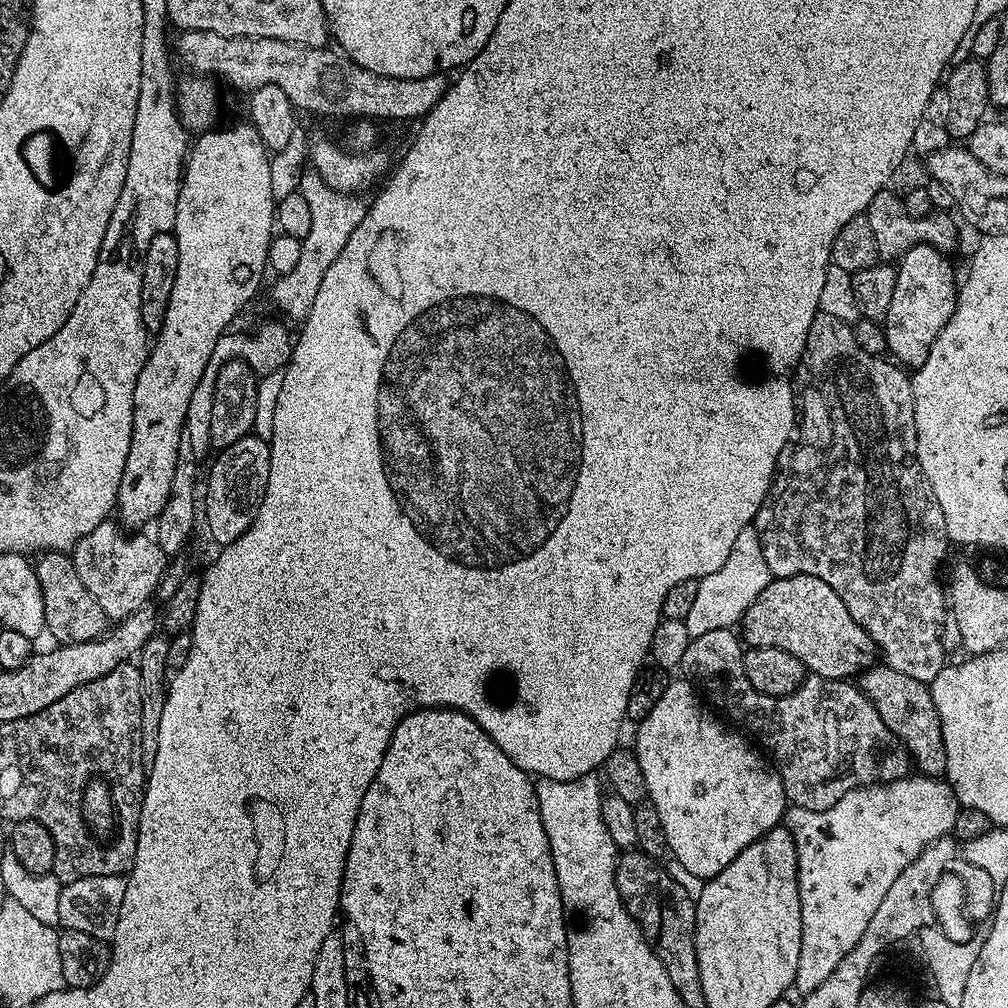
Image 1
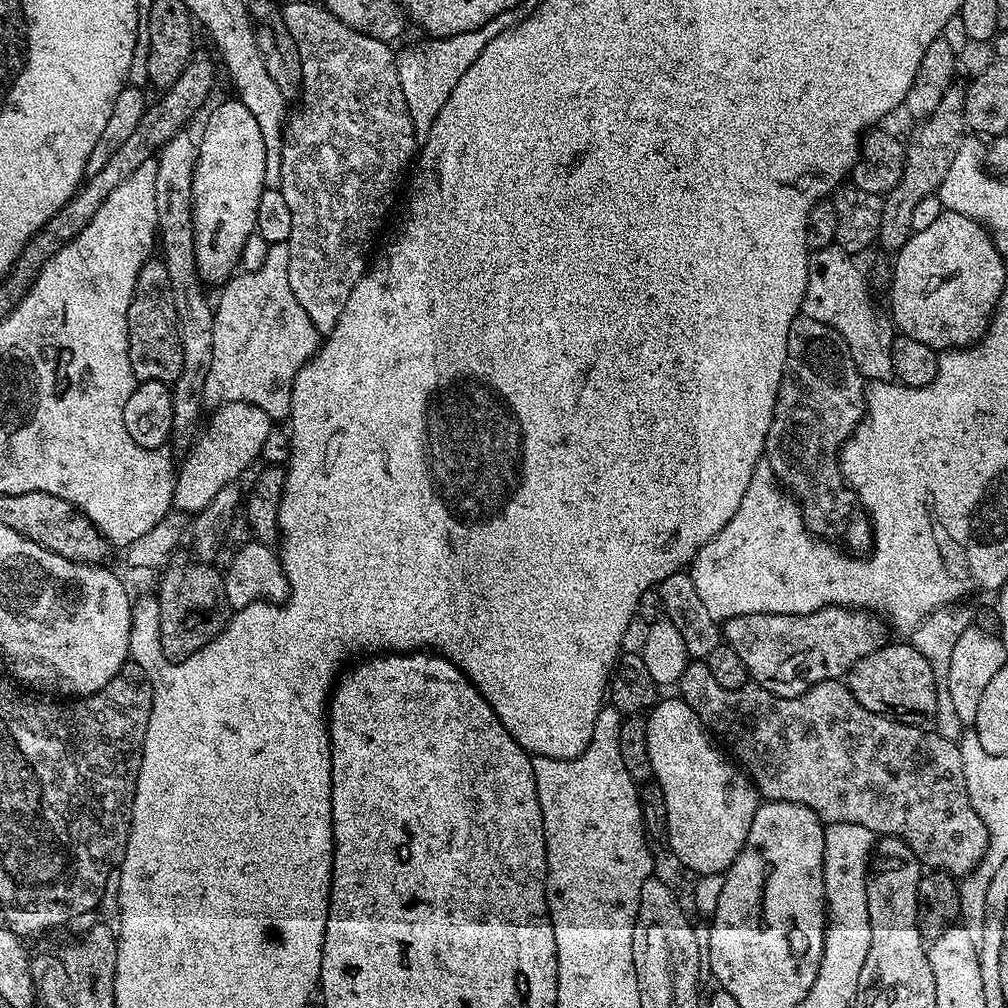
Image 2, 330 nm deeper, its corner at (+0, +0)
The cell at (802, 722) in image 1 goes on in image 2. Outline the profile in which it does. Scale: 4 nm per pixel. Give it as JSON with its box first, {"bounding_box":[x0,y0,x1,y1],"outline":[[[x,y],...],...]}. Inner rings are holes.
{"bounding_box":[678,660,988,878],"outline":[[[692,660],[685,666],[678,681],[678,696],[679,699],[685,700],[692,707],[694,714],[698,714],[698,718],[708,727],[709,732],[715,734],[721,741],[724,739],[728,743],[729,749],[727,748],[727,751],[735,757],[739,767],[743,769],[748,779],[755,784],[756,791],[760,793],[765,801],[777,800],[778,802],[801,804],[810,810],[814,810],[816,817],[825,825],[850,822],[858,826],[866,826],[866,830],[870,830],[877,837],[896,836],[902,842],[906,842],[906,846],[910,846],[910,850],[914,850],[914,854],[919,858],[921,865],[928,870],[947,872],[950,876],[963,878],[971,876],[972,871],[982,862],[982,858],[988,849],[988,831],[986,826],[982,826],[982,818],[978,818],[978,810],[974,810],[974,806],[970,806],[970,798],[966,790],[966,778],[962,774],[962,754],[960,753],[959,743],[947,741],[946,738],[940,737],[936,731],[929,730],[927,727],[903,724],[897,720],[892,720],[889,716],[874,714],[874,710],[866,710],[866,706],[862,706],[858,702],[858,698],[854,698],[854,694],[850,694],[847,683],[840,680],[827,680],[810,690],[806,690],[806,694],[801,696],[782,698],[770,694],[770,690],[757,688],[751,682],[745,684],[743,688],[718,686],[718,682],[714,682],[714,674],[710,674],[707,663],[704,660]]]}

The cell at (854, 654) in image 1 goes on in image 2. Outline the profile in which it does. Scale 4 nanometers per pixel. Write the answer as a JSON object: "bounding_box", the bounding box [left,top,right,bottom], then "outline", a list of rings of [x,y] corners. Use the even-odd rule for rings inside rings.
{"bounding_box":[846,642,937,726],"outline":[[[889,642],[883,648],[874,650],[850,669],[846,683],[850,694],[854,694],[866,710],[874,710],[874,714],[917,726],[927,725],[935,718],[937,697],[934,673],[926,658],[911,643]]]}

